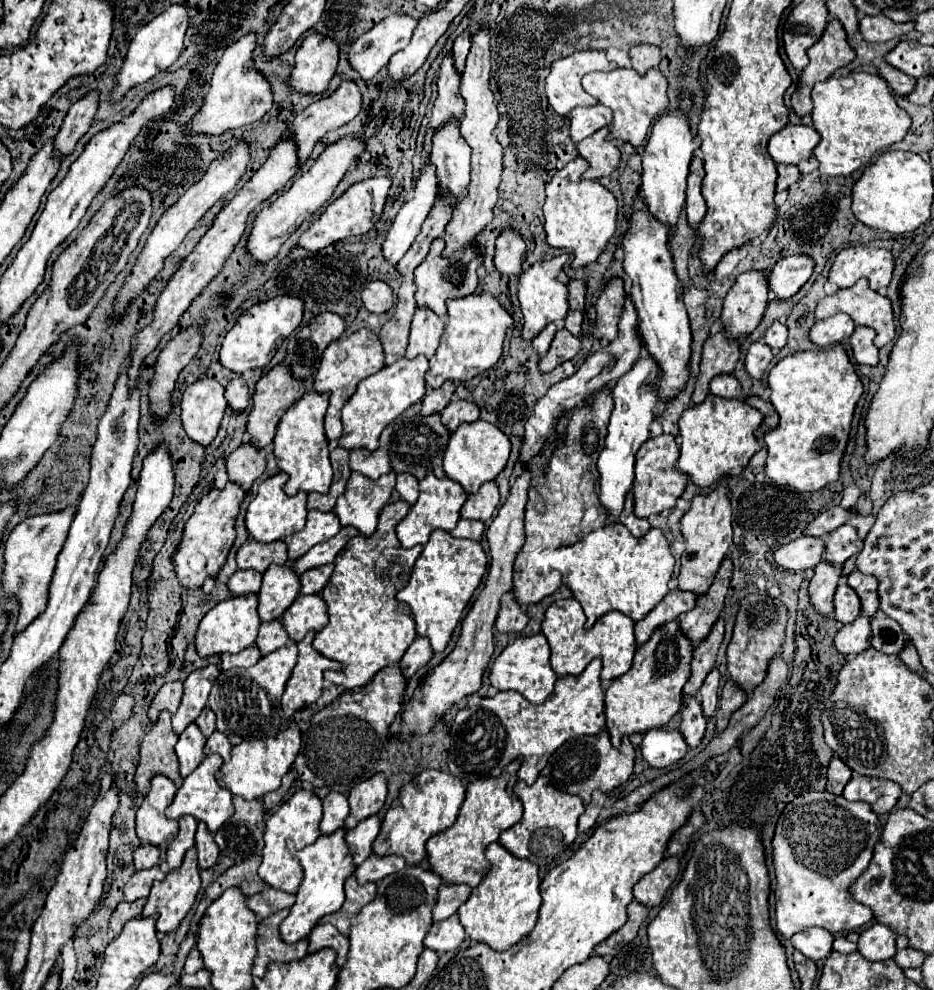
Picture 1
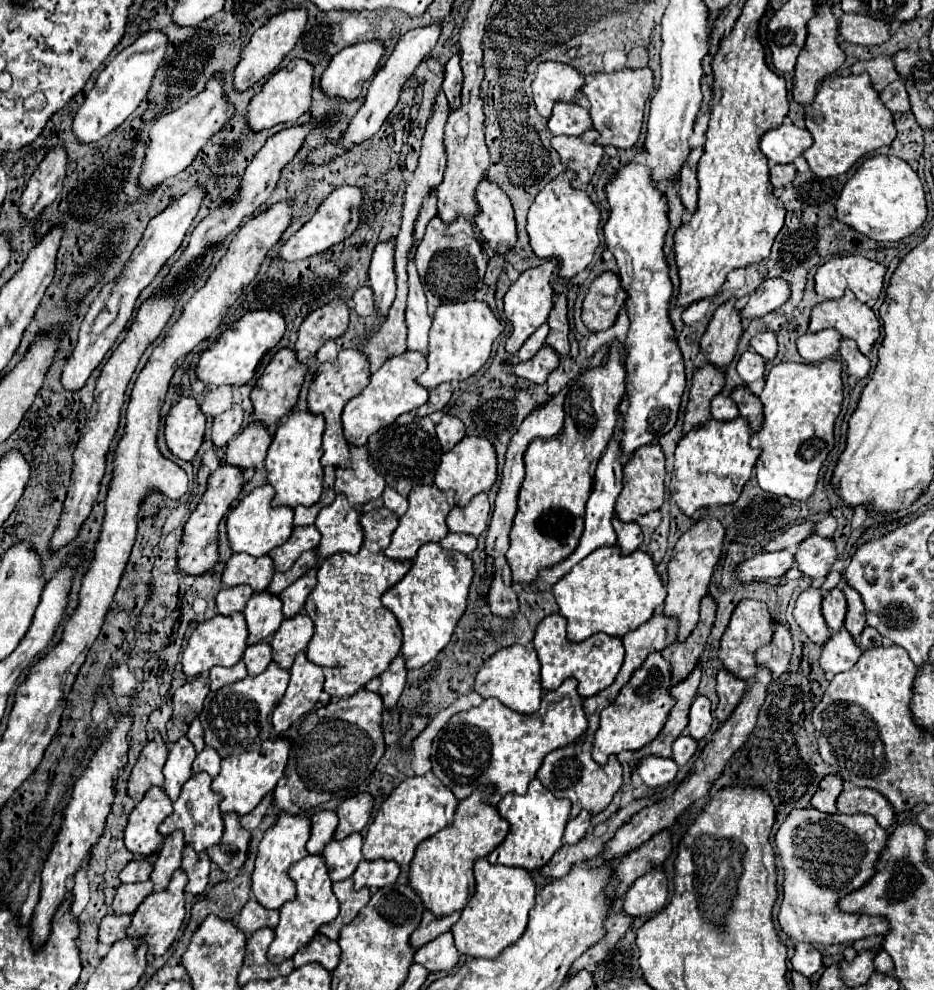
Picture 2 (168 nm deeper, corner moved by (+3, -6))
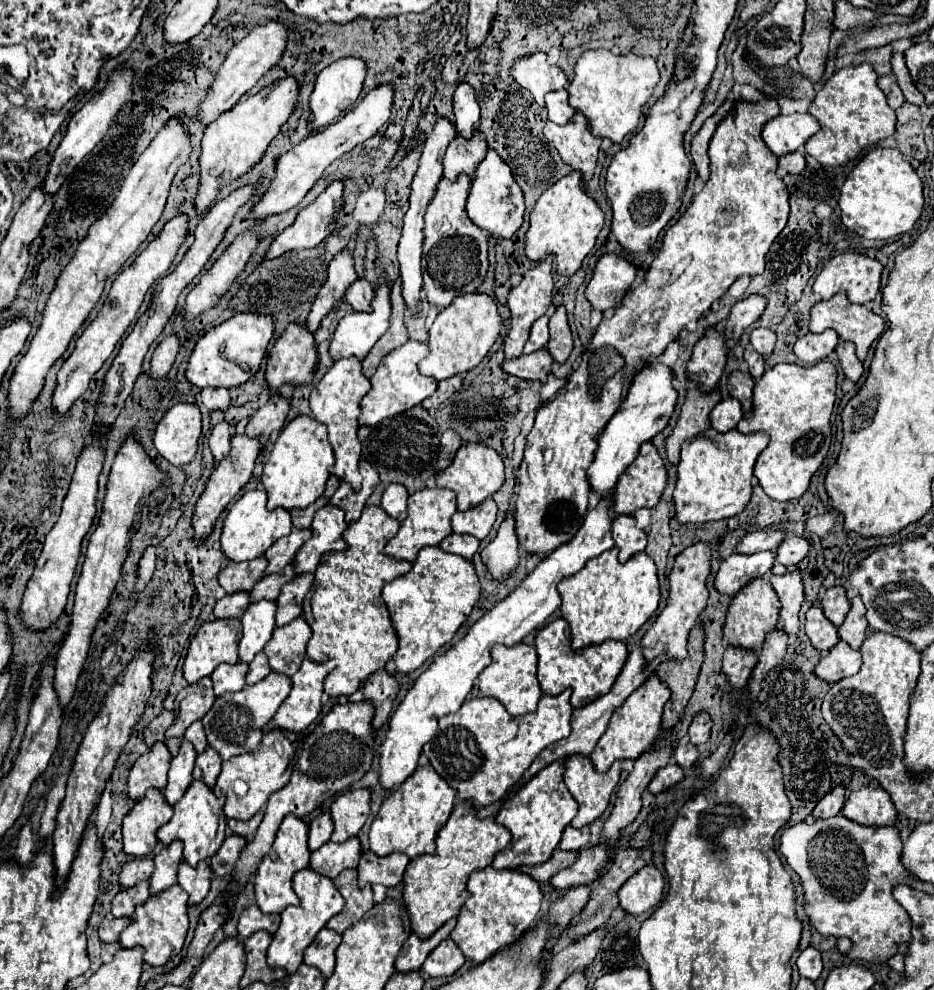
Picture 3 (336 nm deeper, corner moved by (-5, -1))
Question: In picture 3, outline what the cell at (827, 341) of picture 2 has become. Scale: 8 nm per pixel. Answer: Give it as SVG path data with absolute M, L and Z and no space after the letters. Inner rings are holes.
M826 329L820 335L808 333L794 343L794 353L804 363L818 363L832 355L834 347L838 345L838 335L832 329Z

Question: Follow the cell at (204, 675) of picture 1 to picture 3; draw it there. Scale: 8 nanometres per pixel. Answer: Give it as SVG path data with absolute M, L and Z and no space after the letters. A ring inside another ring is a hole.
M210 677L200 679L194 685L184 687L176 695L176 719L168 727L166 737L182 737L184 731L198 719L202 719L214 703L214 691Z

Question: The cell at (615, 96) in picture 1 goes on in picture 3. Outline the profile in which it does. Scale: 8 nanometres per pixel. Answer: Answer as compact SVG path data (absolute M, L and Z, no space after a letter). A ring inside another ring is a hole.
M640 39L632 53L626 55L614 55L608 49L592 49L580 55L574 65L574 77L568 85L570 105L588 119L588 127L596 137L608 137L614 143L624 143L626 137L638 131L642 105L648 101L660 79L660 71L654 61L658 55L660 43L656 39Z

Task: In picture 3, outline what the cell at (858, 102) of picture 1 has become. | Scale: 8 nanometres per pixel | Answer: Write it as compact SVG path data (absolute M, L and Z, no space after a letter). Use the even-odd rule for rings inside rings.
M870 63L838 69L818 91L810 105L810 115L818 119L820 131L806 141L806 153L828 167L838 167L858 157L866 147L894 133L896 115L888 107L884 93L876 85L878 75Z

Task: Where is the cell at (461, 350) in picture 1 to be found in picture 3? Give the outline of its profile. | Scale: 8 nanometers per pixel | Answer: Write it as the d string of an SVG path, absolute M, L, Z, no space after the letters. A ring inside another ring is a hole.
M480 293L456 297L446 309L440 311L428 335L430 335L428 337L430 355L418 363L422 375L430 375L442 381L458 373L460 375L468 373L486 357L488 349L494 345L494 341L500 335L500 315L494 299L490 295L480 295Z

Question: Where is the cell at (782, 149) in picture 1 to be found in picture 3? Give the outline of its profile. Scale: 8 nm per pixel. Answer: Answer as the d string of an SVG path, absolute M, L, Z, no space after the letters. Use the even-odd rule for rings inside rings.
M810 113L778 115L764 125L762 139L768 149L778 157L798 151L814 133L818 133L818 129L820 125Z

